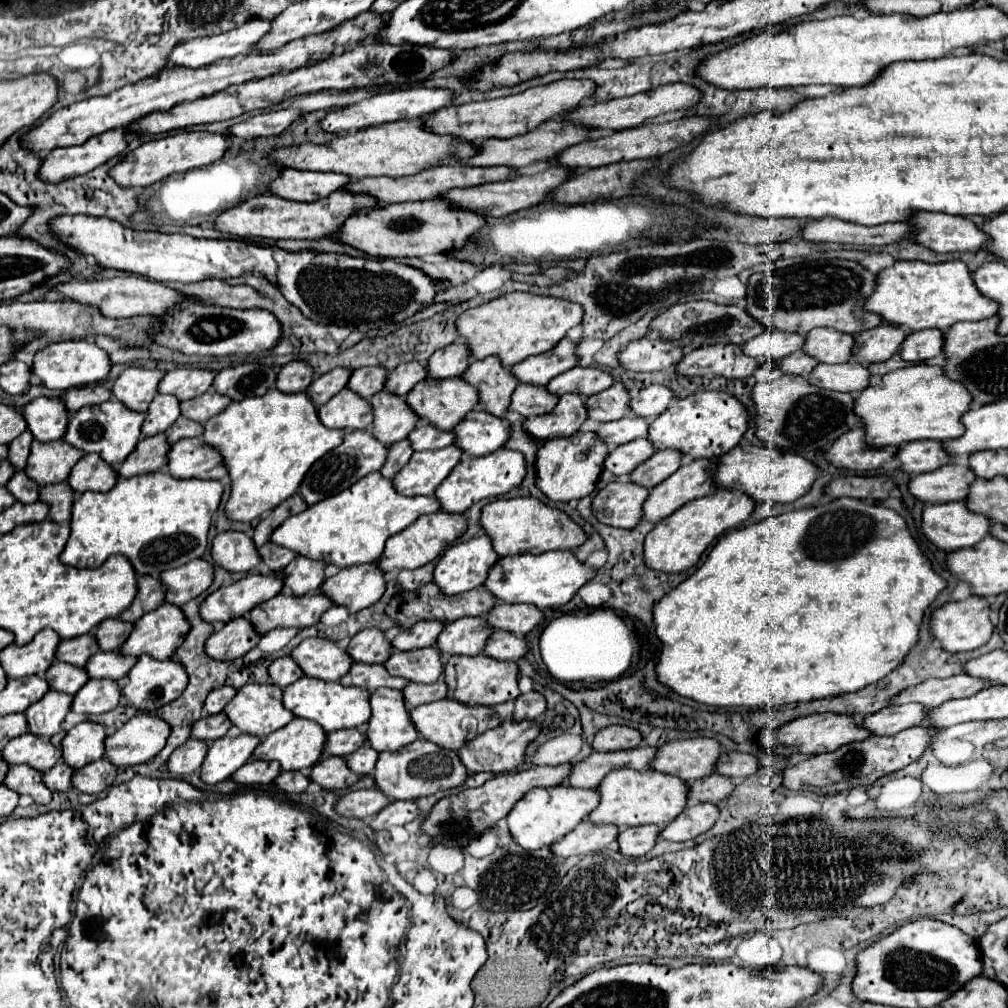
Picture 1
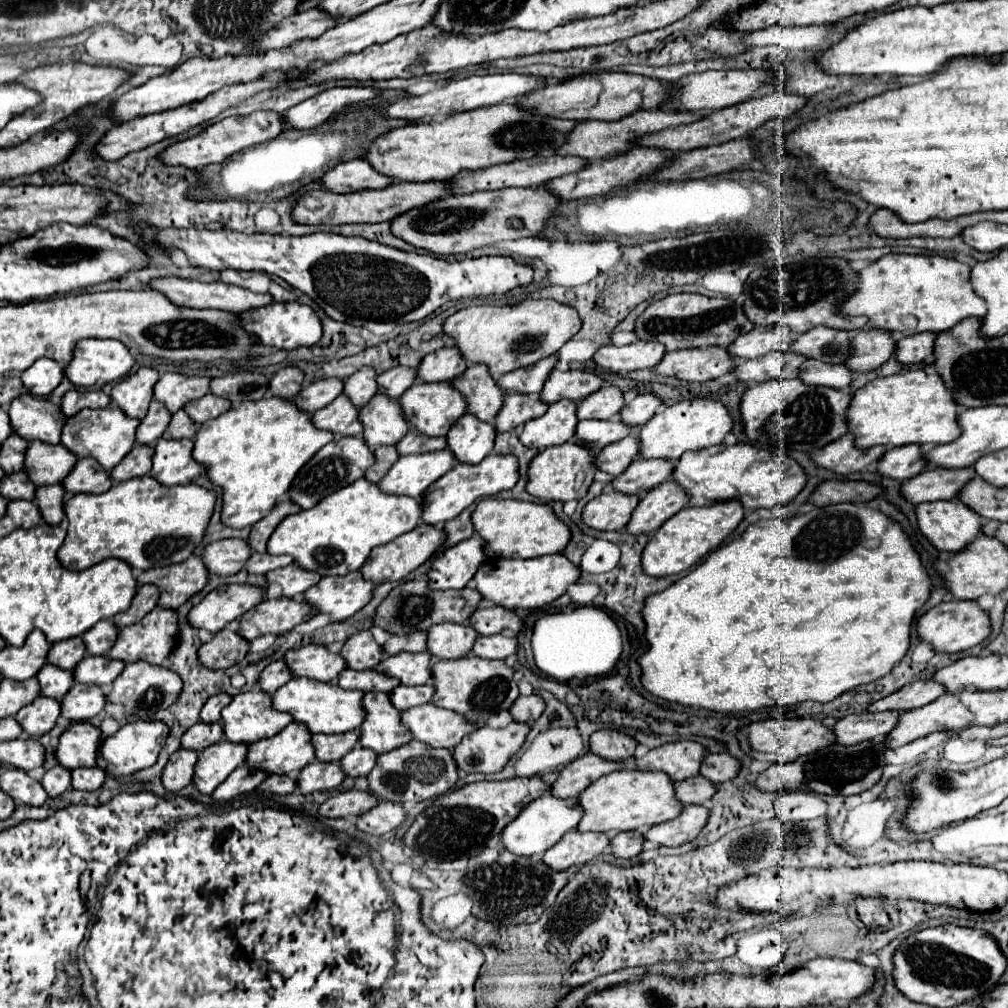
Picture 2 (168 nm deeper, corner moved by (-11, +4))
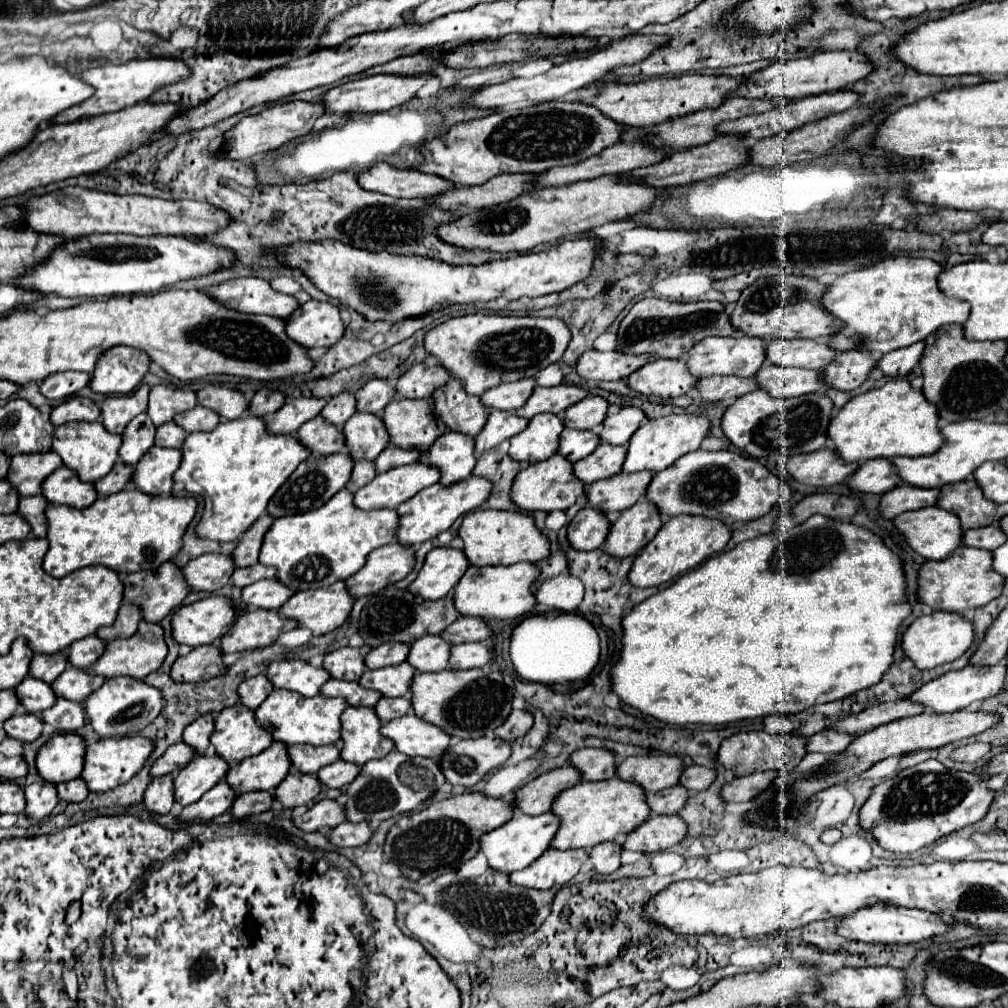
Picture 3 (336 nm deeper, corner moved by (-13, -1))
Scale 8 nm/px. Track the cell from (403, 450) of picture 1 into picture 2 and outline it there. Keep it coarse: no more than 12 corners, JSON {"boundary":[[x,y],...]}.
{"boundary":[[395,446],[375,448],[365,480],[379,482],[397,462]]}

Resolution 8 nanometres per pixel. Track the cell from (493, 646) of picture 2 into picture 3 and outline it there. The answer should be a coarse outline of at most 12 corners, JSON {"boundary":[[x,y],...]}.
{"boundary":[[485,643],[451,647],[451,669],[483,667],[495,659]]}

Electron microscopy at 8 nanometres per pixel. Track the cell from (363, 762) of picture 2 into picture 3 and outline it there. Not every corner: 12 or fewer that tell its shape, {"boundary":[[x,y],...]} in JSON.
{"boundary":[[343,759],[323,767],[317,777],[325,787],[343,789],[361,767]]}

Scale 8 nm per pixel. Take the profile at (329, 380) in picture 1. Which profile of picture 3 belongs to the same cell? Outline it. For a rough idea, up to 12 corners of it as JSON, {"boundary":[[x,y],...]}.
{"boundary":[[321,397],[289,399],[269,421],[271,433],[295,433],[327,405]]}

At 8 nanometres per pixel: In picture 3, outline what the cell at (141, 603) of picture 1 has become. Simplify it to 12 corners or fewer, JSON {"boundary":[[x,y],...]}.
{"boundary":[[123,601],[117,621],[101,627],[103,641],[131,637],[143,619],[141,609]]}

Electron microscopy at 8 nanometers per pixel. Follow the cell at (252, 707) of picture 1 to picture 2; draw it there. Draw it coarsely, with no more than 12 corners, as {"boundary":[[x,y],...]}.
{"boundary":[[263,690],[231,698],[221,712],[223,736],[253,744],[279,734],[291,714]]}

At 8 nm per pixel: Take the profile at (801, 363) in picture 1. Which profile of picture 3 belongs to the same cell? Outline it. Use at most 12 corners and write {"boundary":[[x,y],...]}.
{"boundary":[[705,377],[701,399],[732,405],[759,387],[757,377]]}

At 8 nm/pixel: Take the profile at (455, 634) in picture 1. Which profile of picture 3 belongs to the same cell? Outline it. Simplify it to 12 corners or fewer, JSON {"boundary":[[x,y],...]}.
{"boundary":[[425,635],[411,645],[409,663],[419,673],[445,669],[451,643]]}

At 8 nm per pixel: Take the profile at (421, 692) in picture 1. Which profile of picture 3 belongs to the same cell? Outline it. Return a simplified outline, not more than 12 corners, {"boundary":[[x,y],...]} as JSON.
{"boundary":[[383,697],[375,705],[379,719],[391,719],[411,713],[407,697]]}

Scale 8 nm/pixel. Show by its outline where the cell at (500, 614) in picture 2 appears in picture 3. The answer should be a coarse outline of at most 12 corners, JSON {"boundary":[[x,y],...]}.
{"boundary":[[457,619],[441,637],[449,643],[487,641],[493,629],[485,619]]}

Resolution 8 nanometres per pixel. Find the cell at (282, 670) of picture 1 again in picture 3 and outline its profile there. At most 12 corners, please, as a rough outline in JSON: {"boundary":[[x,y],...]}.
{"boundary":[[265,673],[239,685],[239,703],[257,709],[273,691]]}

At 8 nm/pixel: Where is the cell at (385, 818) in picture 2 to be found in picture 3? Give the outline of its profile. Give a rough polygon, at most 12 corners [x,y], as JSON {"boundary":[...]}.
{"boundary":[[345,821],[333,829],[337,847],[365,845],[375,829],[365,821]]}

